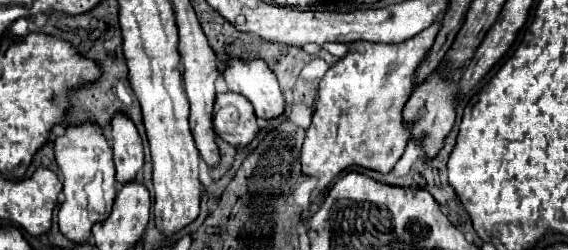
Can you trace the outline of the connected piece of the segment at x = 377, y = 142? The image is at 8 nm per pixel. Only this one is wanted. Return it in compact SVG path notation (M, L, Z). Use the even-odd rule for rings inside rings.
M439 22L401 44L353 42L349 48L355 52L349 52L327 70L319 84L317 112L307 128L301 150L301 172L317 178L309 204L317 204L317 196L349 166L361 166L381 174L393 170L407 146L401 112L413 92L413 70L431 48L435 30L439 30Z

